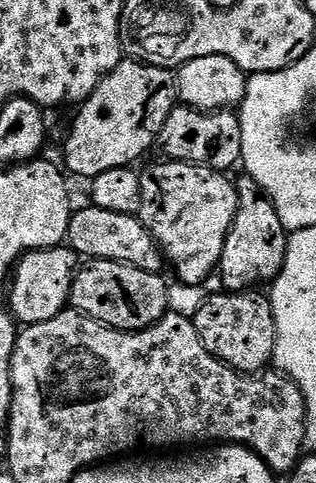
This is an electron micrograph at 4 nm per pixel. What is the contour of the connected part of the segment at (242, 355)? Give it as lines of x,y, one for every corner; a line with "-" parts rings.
262,292
217,293
209,295
192,319
200,344
239,374
253,376
263,373
273,363
276,348
276,320
269,297
265,293
258,294

